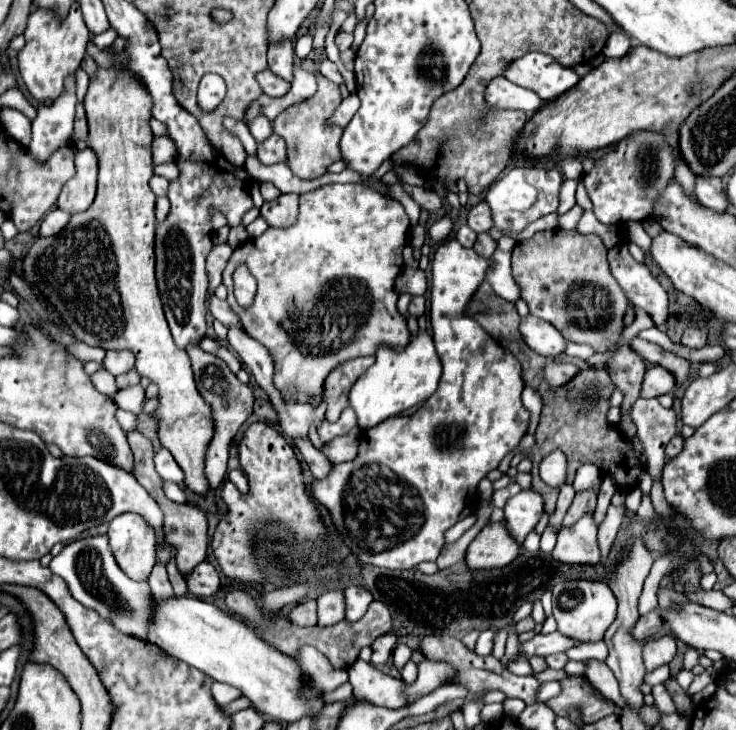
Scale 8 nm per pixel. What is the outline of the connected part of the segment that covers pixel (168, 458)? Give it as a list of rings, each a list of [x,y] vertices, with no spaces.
[[[160,449],[154,455],[154,465],[156,465],[156,471],[160,473],[162,479],[174,481],[178,485],[184,481],[184,473],[182,473],[182,469],[178,467],[178,463],[174,461],[174,457],[172,457],[172,453],[168,449]]]

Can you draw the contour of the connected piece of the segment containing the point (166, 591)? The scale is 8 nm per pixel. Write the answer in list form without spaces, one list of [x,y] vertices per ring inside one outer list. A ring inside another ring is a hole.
[[[156,563],[156,567],[152,569],[152,575],[150,575],[148,583],[150,583],[150,587],[152,587],[154,597],[158,597],[158,599],[170,599],[170,597],[174,597],[174,591],[172,591],[172,585],[170,585],[170,581],[168,581],[166,567],[164,567],[164,565]]]

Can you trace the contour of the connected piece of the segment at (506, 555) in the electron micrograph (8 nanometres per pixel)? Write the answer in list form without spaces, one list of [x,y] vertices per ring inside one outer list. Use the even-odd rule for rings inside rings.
[[[488,523],[470,543],[466,551],[468,569],[496,569],[514,561],[520,553],[520,545],[510,537],[502,523]]]

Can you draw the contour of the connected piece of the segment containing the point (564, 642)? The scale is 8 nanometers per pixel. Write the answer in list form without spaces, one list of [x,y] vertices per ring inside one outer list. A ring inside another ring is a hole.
[[[550,633],[550,635],[536,635],[534,639],[526,641],[520,645],[520,653],[526,653],[526,657],[532,655],[552,655],[552,653],[560,653],[560,651],[568,651],[570,647],[580,645],[580,641],[574,641],[572,637],[566,637],[562,633]]]

